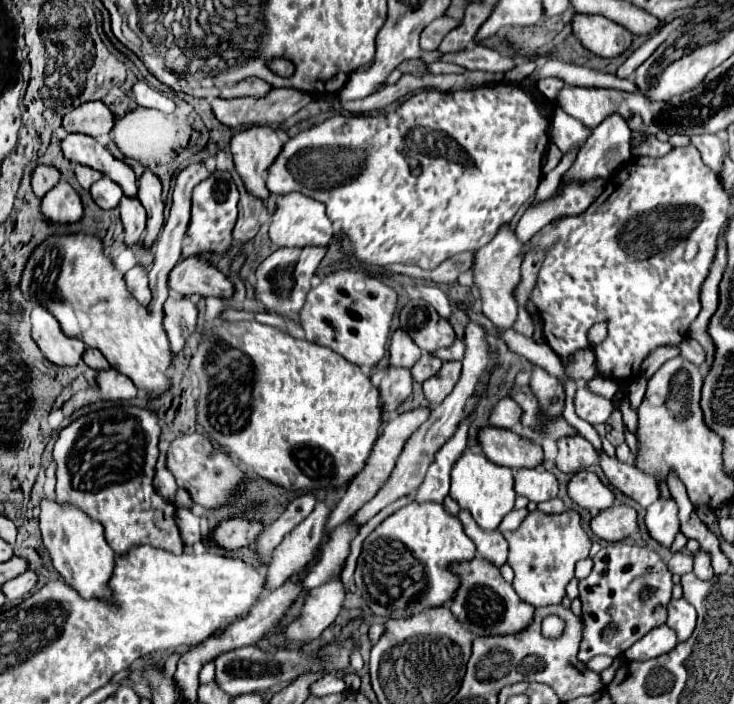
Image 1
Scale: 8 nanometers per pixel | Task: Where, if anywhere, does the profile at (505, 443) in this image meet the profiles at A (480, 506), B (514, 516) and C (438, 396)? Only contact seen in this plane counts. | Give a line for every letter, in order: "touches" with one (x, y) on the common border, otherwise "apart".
A: touches (497, 463)
B: apart
C: apart

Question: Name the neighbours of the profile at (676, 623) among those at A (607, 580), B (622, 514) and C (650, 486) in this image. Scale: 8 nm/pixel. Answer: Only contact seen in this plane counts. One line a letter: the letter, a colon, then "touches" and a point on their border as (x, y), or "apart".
A: touches (666, 610)
B: apart
C: apart

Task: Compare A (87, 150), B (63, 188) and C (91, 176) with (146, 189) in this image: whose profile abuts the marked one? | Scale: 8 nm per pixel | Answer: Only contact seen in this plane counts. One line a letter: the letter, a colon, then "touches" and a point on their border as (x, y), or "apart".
A: touches (137, 188)
B: apart
C: apart

